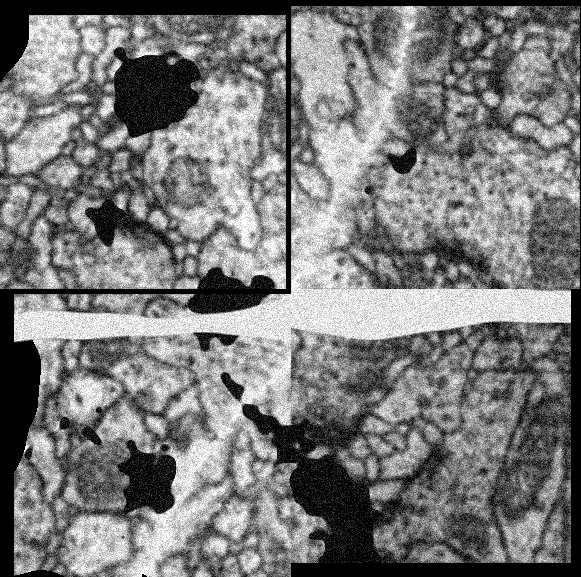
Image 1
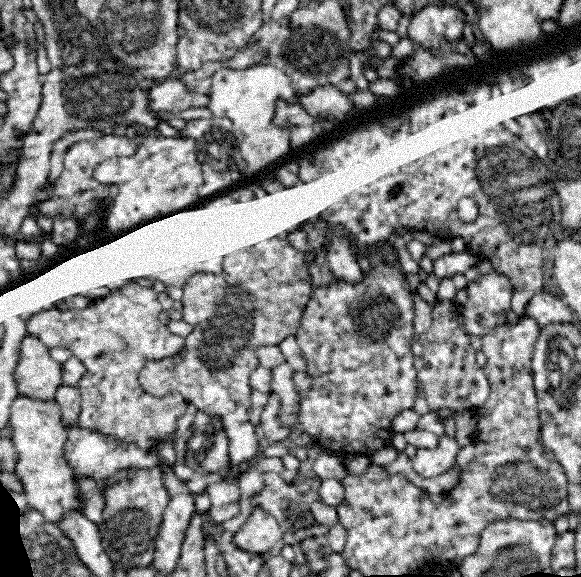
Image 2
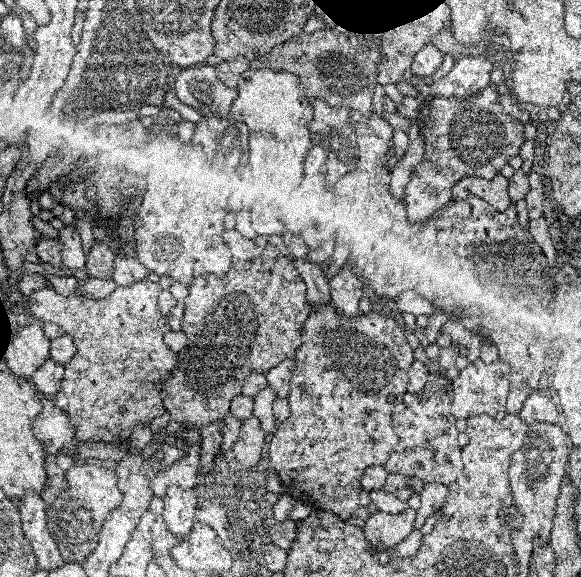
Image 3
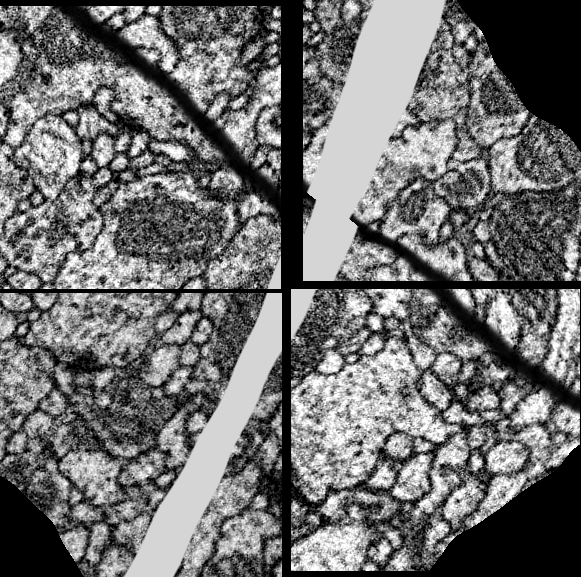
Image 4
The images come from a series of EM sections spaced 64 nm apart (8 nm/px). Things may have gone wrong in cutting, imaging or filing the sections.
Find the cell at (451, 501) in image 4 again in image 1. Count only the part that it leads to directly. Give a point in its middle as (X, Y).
(18, 197)

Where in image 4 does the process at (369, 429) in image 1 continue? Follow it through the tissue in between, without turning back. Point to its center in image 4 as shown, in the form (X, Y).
(43, 297)

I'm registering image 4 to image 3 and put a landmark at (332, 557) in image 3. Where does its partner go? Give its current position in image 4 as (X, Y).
(4, 375)

